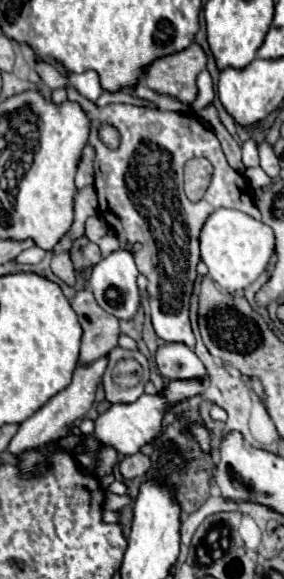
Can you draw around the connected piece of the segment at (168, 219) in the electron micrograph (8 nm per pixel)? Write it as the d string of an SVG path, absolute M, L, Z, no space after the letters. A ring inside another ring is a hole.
M68 88L68 100L76 100L92 120L90 144L96 148L94 186L102 218L116 230L122 248L124 240L142 244L142 250L134 254L134 260L140 274L148 278L148 296L156 334L164 342L182 342L188 348L194 348L188 312L192 288L198 278L200 228L216 208L234 208L256 220L260 218L246 178L230 168L216 134L192 112L162 112L132 104L106 104L100 108L80 96L74 88ZM102 124L118 130L120 144L116 150L110 150L100 140L98 130ZM190 158L208 158L214 166L212 184L204 198L196 204L190 202L182 190L182 168Z

